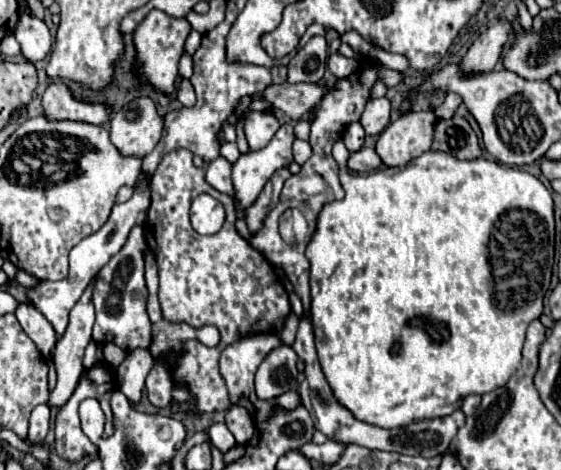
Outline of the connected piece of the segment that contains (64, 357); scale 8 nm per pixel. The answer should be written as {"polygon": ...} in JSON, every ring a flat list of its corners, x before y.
{"polygon":[[93,279,89,283,89,287,83,291,81,299,75,303,75,307,71,309,71,315,69,315,69,325,63,333,63,337,57,341,57,347,55,347,55,369,57,369,57,385,55,389,51,391,51,397,49,397,49,405,51,407,61,407,67,403,69,395,75,391,77,387,77,381,83,373,83,353,85,353,85,347,87,343,91,341,91,327,93,327,93,321,95,321,95,313,93,313,93,303,91,303,91,293,93,293,93,285,95,285,97,279]]}

